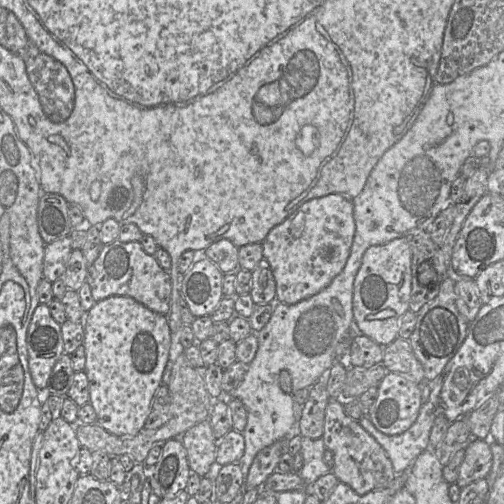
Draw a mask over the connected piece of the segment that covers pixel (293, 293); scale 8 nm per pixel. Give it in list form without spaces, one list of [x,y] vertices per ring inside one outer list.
[[[329,194],[303,203],[270,230],[262,247],[275,279],[276,300],[295,304],[328,286],[346,264],[355,228],[352,199]]]

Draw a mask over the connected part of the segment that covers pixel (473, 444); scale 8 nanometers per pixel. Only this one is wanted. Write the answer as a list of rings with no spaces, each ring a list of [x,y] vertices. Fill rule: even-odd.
[[[473,438],[465,448],[465,457],[460,466],[456,484],[463,488],[474,481],[486,478],[492,463],[490,445],[483,439]]]

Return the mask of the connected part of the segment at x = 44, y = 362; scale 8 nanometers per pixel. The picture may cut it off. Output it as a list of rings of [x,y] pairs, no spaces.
[[[39,304],[27,332],[28,367],[38,390],[46,389],[52,369],[63,353],[61,325],[52,318],[47,304]]]

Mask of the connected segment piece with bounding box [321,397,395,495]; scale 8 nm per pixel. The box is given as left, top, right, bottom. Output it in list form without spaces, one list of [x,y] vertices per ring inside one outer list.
[[[341,398],[328,401],[322,439],[333,454],[332,471],[339,482],[349,485],[358,495],[387,487],[394,479],[392,462],[385,449],[368,433],[358,420],[349,417]]]

